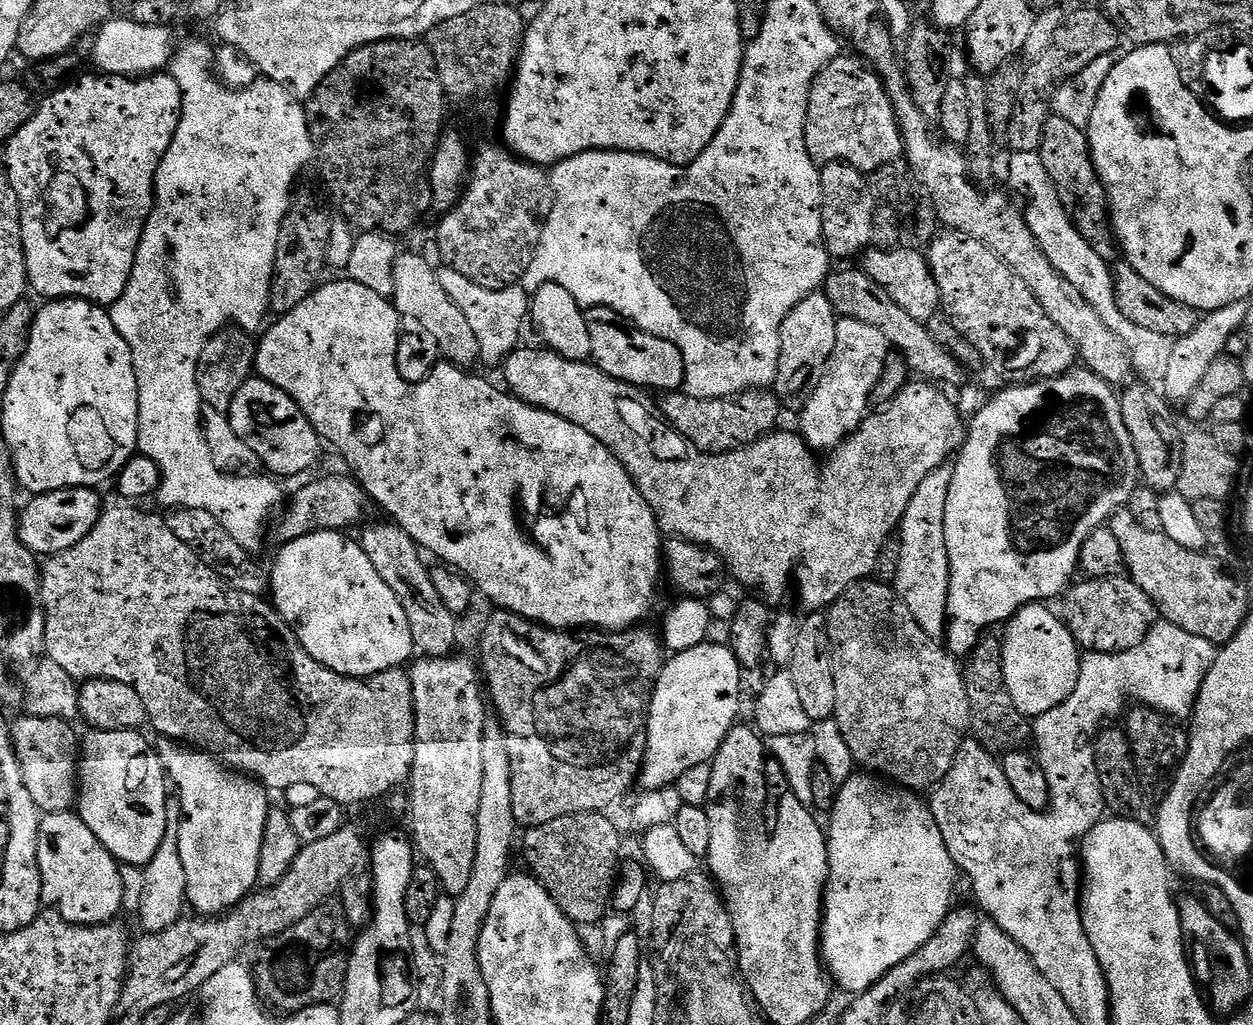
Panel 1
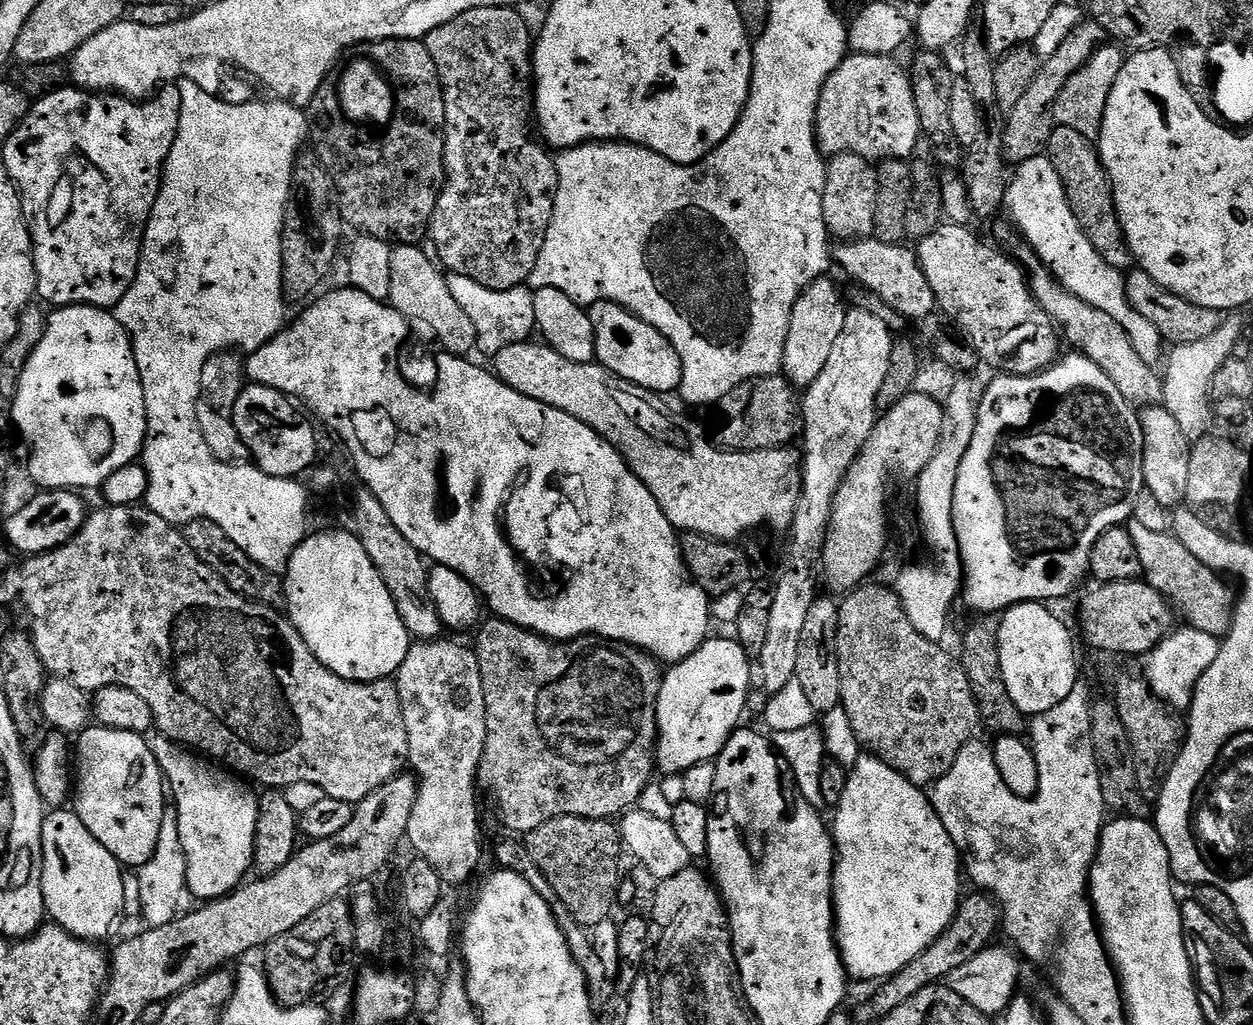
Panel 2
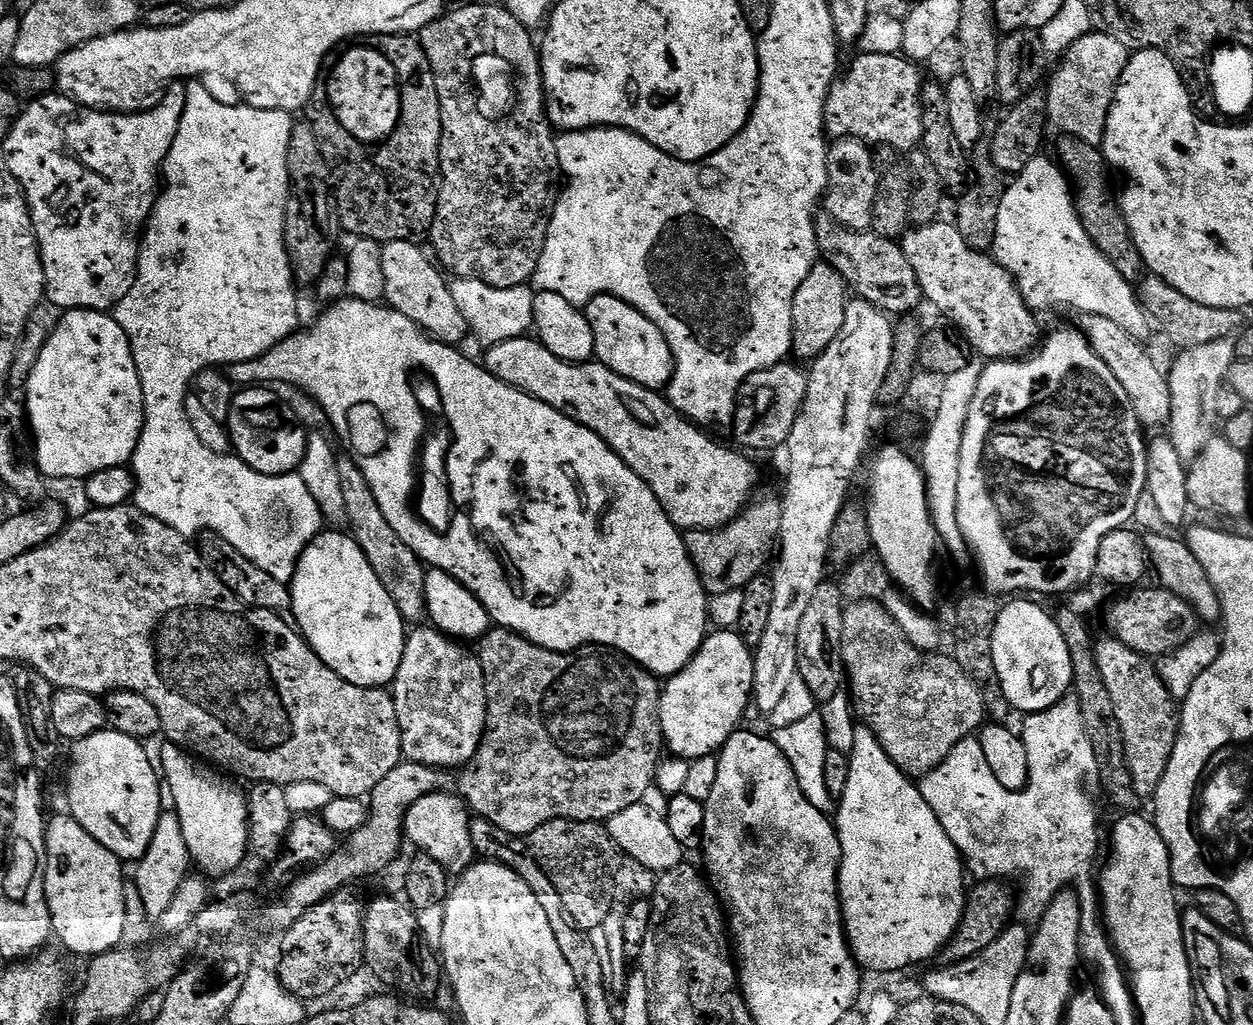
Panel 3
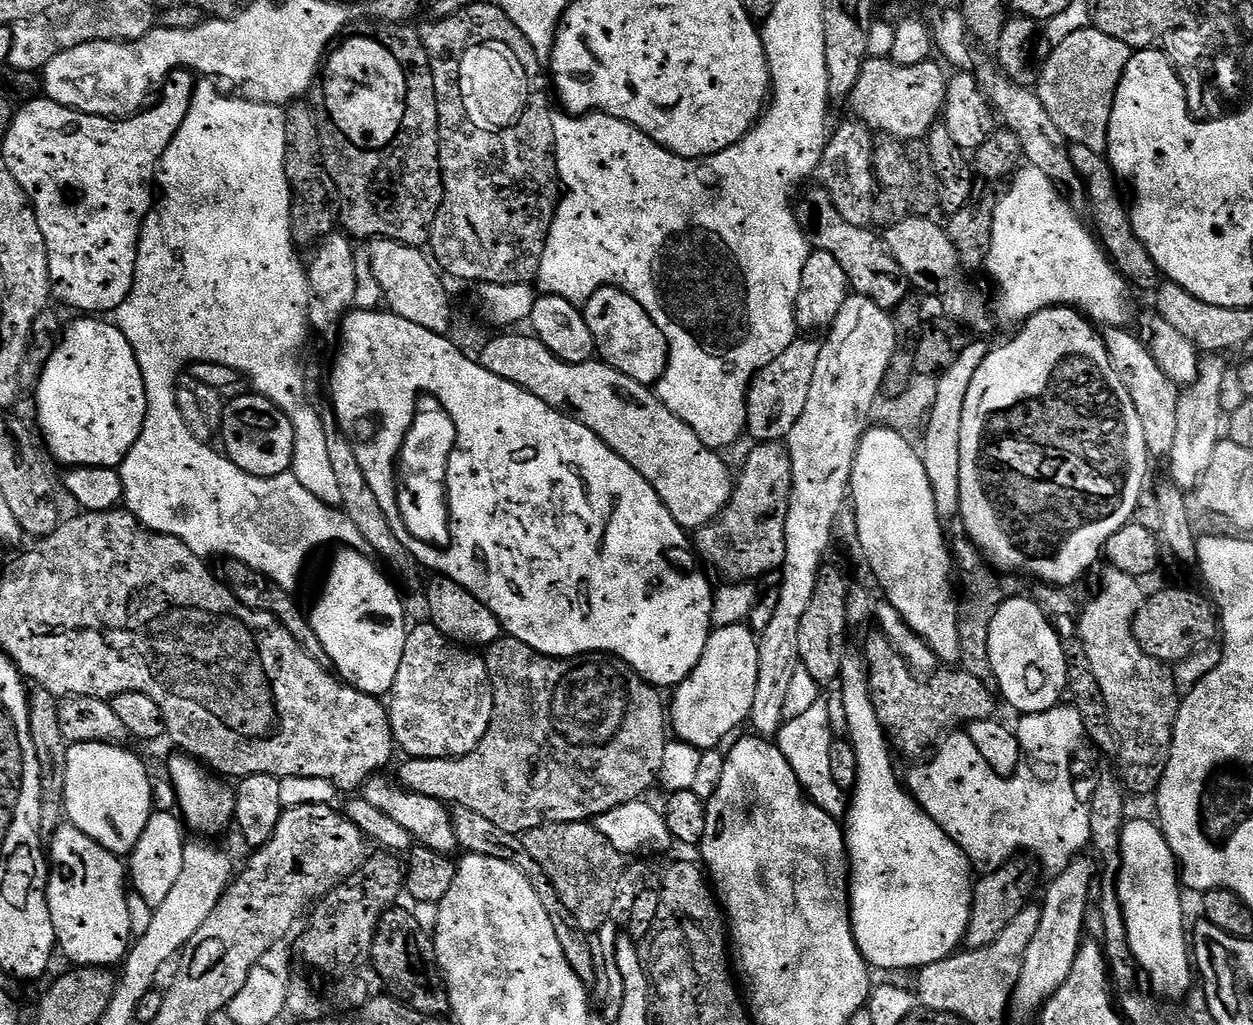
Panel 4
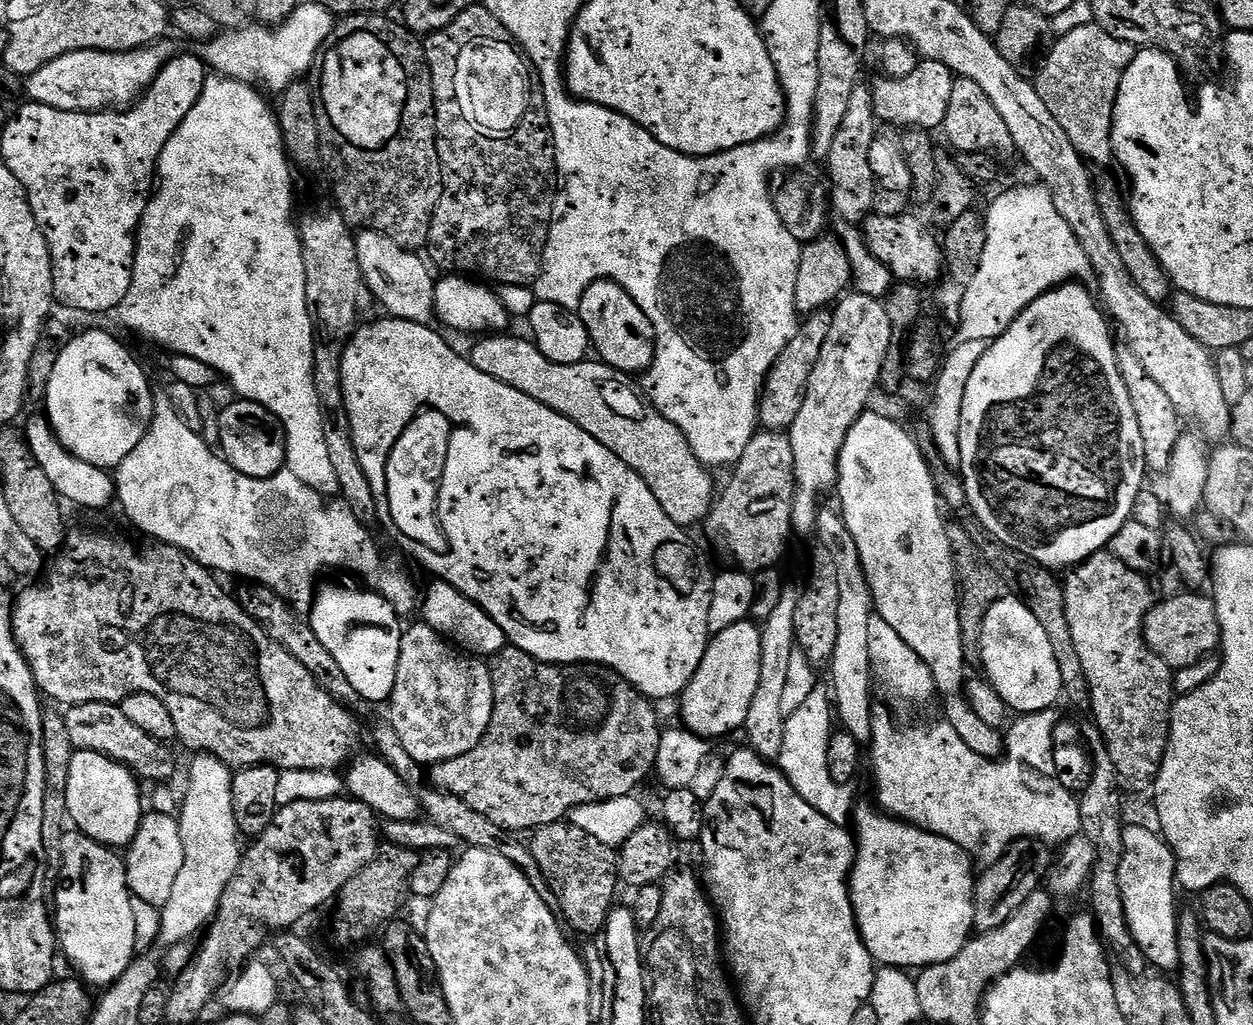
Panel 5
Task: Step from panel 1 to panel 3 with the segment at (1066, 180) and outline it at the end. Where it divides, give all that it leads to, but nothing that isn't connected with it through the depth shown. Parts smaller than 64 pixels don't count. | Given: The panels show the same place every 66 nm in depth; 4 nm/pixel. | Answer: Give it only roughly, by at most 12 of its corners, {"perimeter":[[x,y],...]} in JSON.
{"perimeter":[[1061,135],[1056,156],[1094,246],[1133,286],[1146,275],[1100,148]]}

